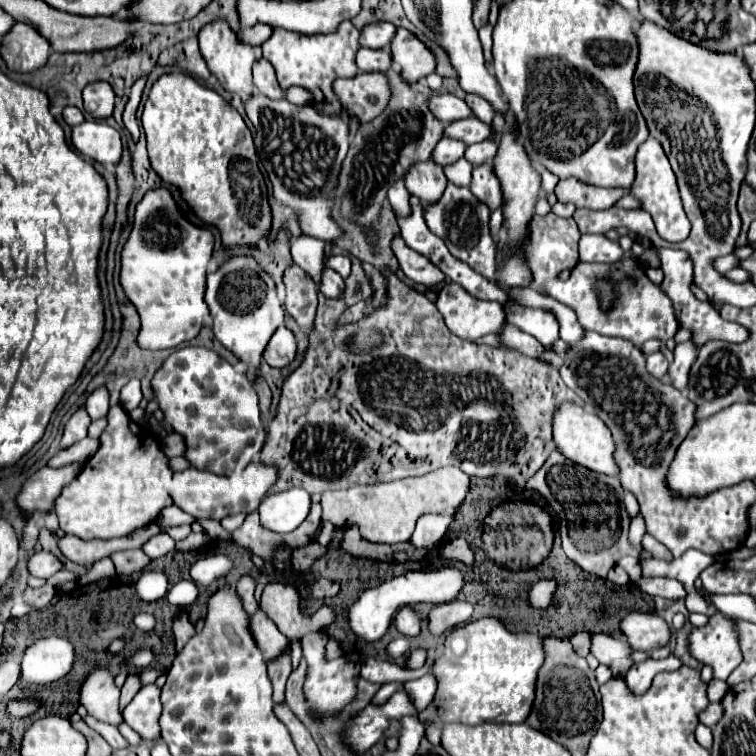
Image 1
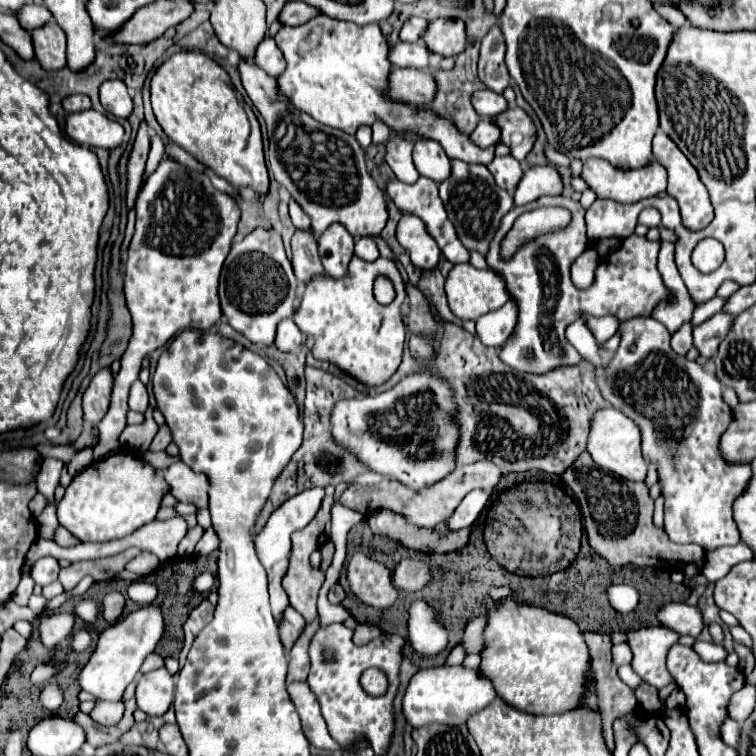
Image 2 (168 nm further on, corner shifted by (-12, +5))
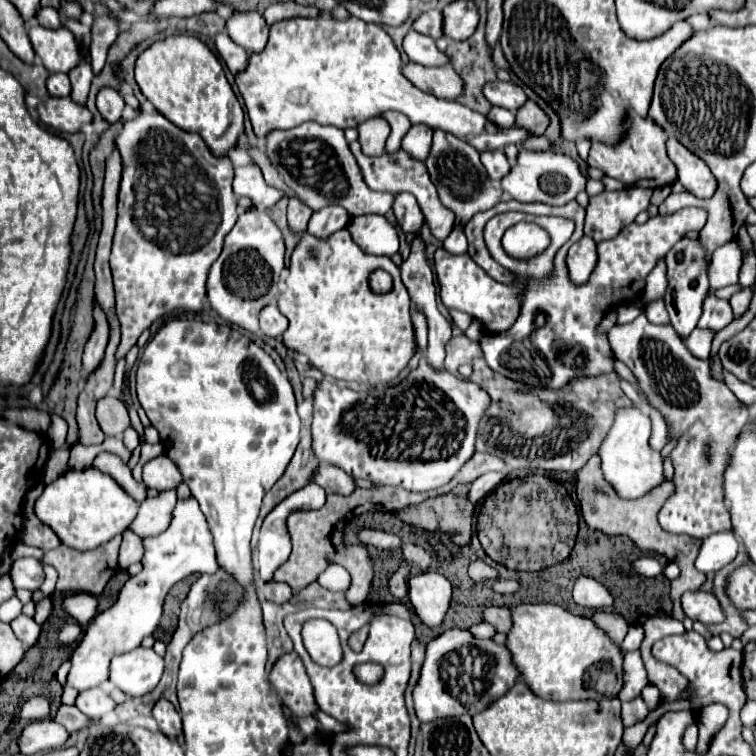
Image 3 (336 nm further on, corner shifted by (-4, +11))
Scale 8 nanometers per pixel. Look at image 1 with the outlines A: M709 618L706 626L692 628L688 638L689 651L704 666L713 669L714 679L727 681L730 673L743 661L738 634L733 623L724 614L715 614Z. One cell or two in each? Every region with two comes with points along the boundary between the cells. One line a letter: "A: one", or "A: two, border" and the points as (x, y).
A: one

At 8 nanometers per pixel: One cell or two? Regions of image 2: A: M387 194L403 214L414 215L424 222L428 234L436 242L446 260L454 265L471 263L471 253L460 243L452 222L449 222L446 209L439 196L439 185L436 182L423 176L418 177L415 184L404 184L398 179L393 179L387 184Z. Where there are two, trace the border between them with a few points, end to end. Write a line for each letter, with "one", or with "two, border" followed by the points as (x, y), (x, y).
A: one

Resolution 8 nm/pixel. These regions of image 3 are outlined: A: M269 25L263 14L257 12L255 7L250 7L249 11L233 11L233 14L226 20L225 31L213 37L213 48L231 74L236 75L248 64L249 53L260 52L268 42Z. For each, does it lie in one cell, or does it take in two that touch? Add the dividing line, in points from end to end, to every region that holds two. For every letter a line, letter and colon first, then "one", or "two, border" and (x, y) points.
A: two, border (226, 30), (237, 43), (249, 52)

